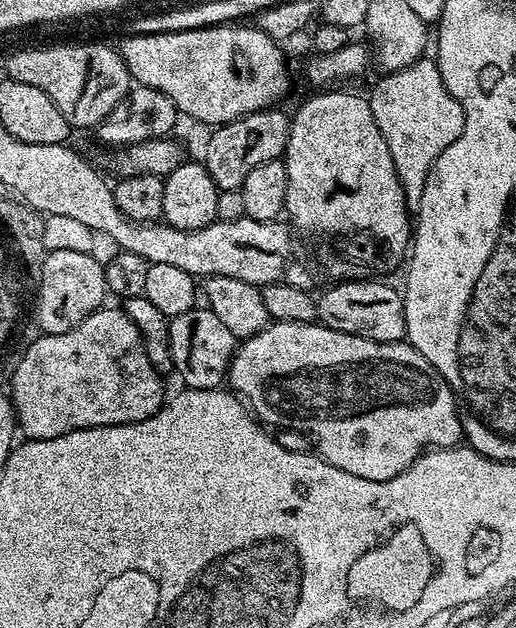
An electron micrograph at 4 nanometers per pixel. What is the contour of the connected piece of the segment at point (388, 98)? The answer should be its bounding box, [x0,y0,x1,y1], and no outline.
[368,59,464,210]

